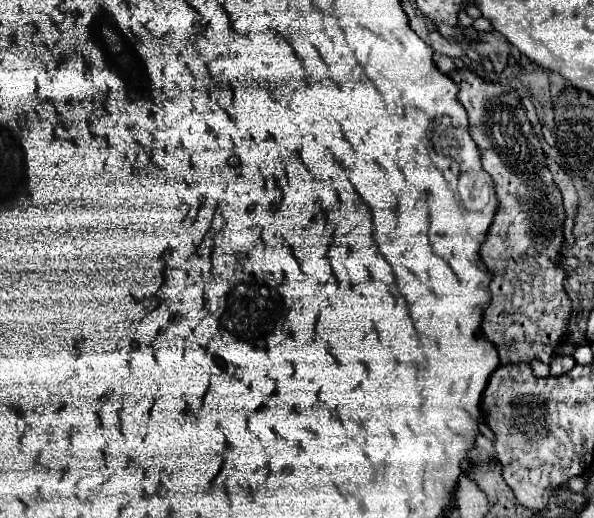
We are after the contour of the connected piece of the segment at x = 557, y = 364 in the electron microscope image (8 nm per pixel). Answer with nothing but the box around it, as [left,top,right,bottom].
[550,354,576,376]

